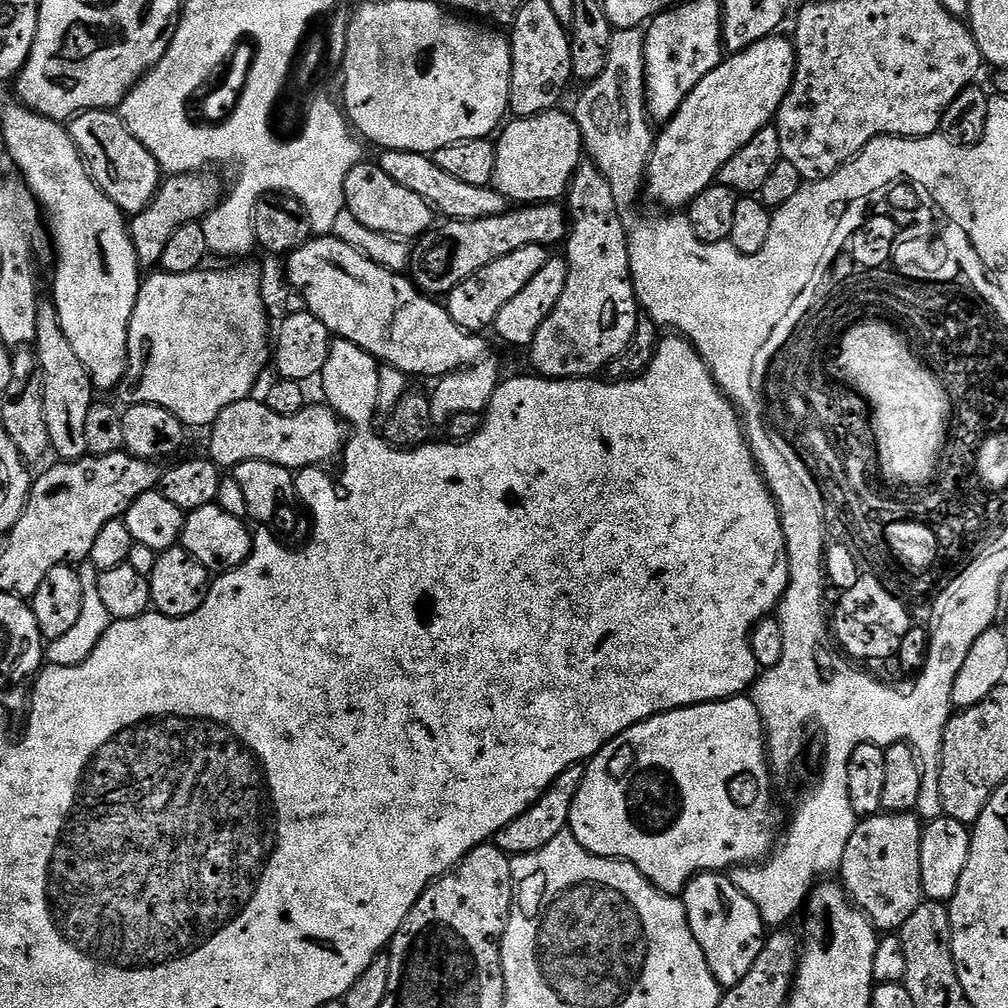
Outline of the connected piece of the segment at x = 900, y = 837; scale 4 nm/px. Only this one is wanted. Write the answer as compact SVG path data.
M881 811L879 816L863 817L846 842L838 869L839 883L877 933L895 933L925 899L922 890L923 833L919 816L911 812Z

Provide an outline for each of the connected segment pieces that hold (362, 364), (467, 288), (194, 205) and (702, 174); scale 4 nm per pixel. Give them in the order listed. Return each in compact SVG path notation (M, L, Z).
M337 339L331 346L329 358L320 375L322 382L322 392L325 396L327 407L331 408L340 418L347 422L347 425L355 433L368 433L375 427L374 418L378 416L378 390L380 389L380 363L368 351L362 350L361 347L354 346L349 340Z
M545 245L522 246L522 250L514 250L514 254L506 254L482 266L482 270L470 274L470 278L447 293L446 307L450 318L454 318L454 322L458 322L458 326L462 326L467 332L487 333L487 328L489 331L495 325L498 313L526 287L526 282L530 282L530 278L534 278L538 270L542 270L542 266L546 266L549 258L550 252Z
M201 170L198 172L183 172L181 176L169 175L161 183L160 189L156 192L156 197L149 202L146 210L137 212L131 217L130 231L132 241L134 242L134 250L138 254L141 265L159 265L160 259L162 258L162 250L166 250L166 242L170 242L170 238L174 238L174 234L179 228L187 224L203 221L204 217L208 216L219 206L222 197L225 195L226 188L225 185L223 188L210 173L211 171Z
M773 34L767 36L766 39L760 40L754 46L750 46L746 50L729 55L721 60L720 64L710 70L710 74L706 74L706 78L702 78L702 82L698 82L698 86L694 86L694 90L686 98L686 102L682 102L682 106L674 114L674 118L667 121L663 125L664 128L659 129L658 135L655 137L652 146L652 157L646 165L646 196L649 196L656 204L661 204L664 210L684 210L691 204L692 200L698 194L702 194L702 190L706 190L711 184L717 183L722 166L726 166L726 162L730 162L730 158L734 158L734 154L738 154L738 150L742 150L742 146L746 146L746 142L750 142L750 138L754 138L754 134L758 134L758 130L769 127L775 121L776 112L782 106L782 102L786 98L786 94L790 90L790 86L794 82L794 74L796 73L796 46L791 39L788 40L781 34Z

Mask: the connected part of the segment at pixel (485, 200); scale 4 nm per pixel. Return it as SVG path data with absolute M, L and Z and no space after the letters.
M384 150L379 153L380 169L398 182L406 190L418 194L427 204L432 205L437 213L440 212L448 220L477 220L478 218L494 218L498 214L509 211L510 201L498 190L491 186L470 186L466 182L446 174L432 161L431 155L410 150Z

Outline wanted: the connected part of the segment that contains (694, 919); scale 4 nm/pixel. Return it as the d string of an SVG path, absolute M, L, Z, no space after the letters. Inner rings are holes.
M701 872L699 876L692 877L684 887L682 899L690 922L690 934L694 934L698 946L702 946L710 974L714 974L721 989L738 986L738 982L750 974L750 966L754 966L758 954L762 954L766 939L762 914L758 914L754 902L734 886L731 875L719 872Z

